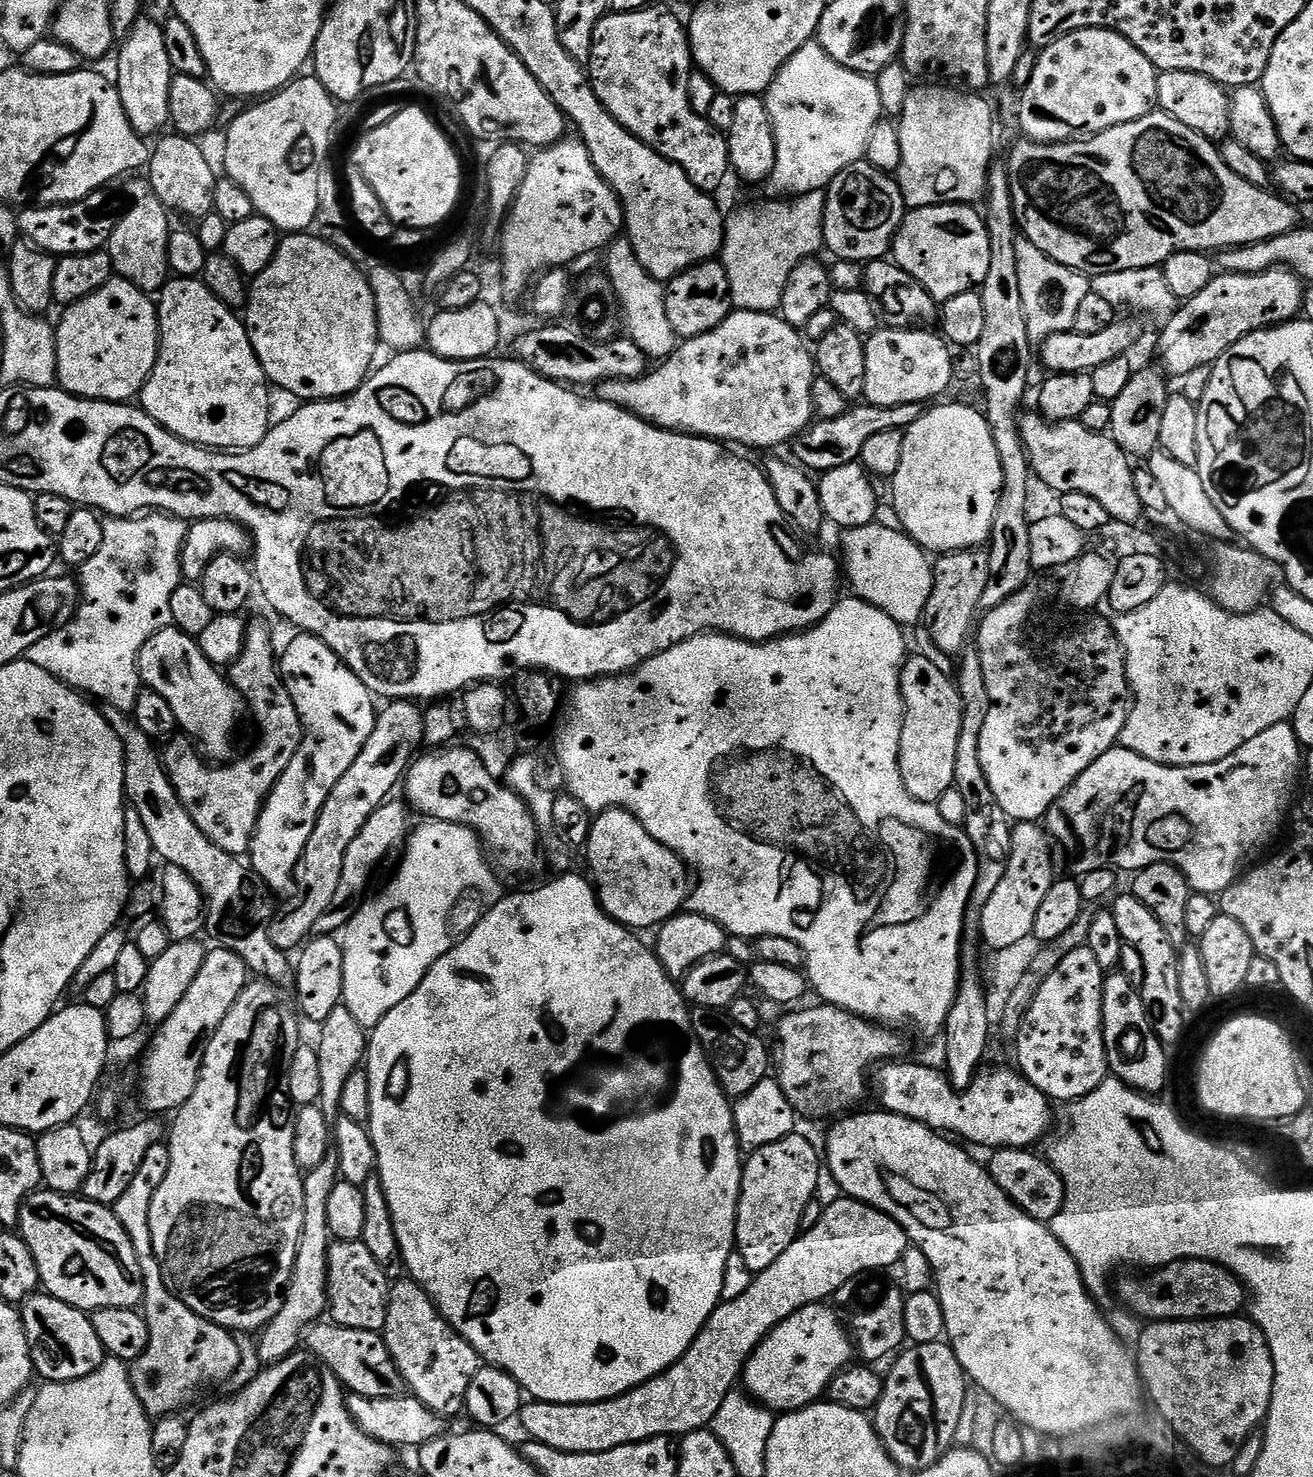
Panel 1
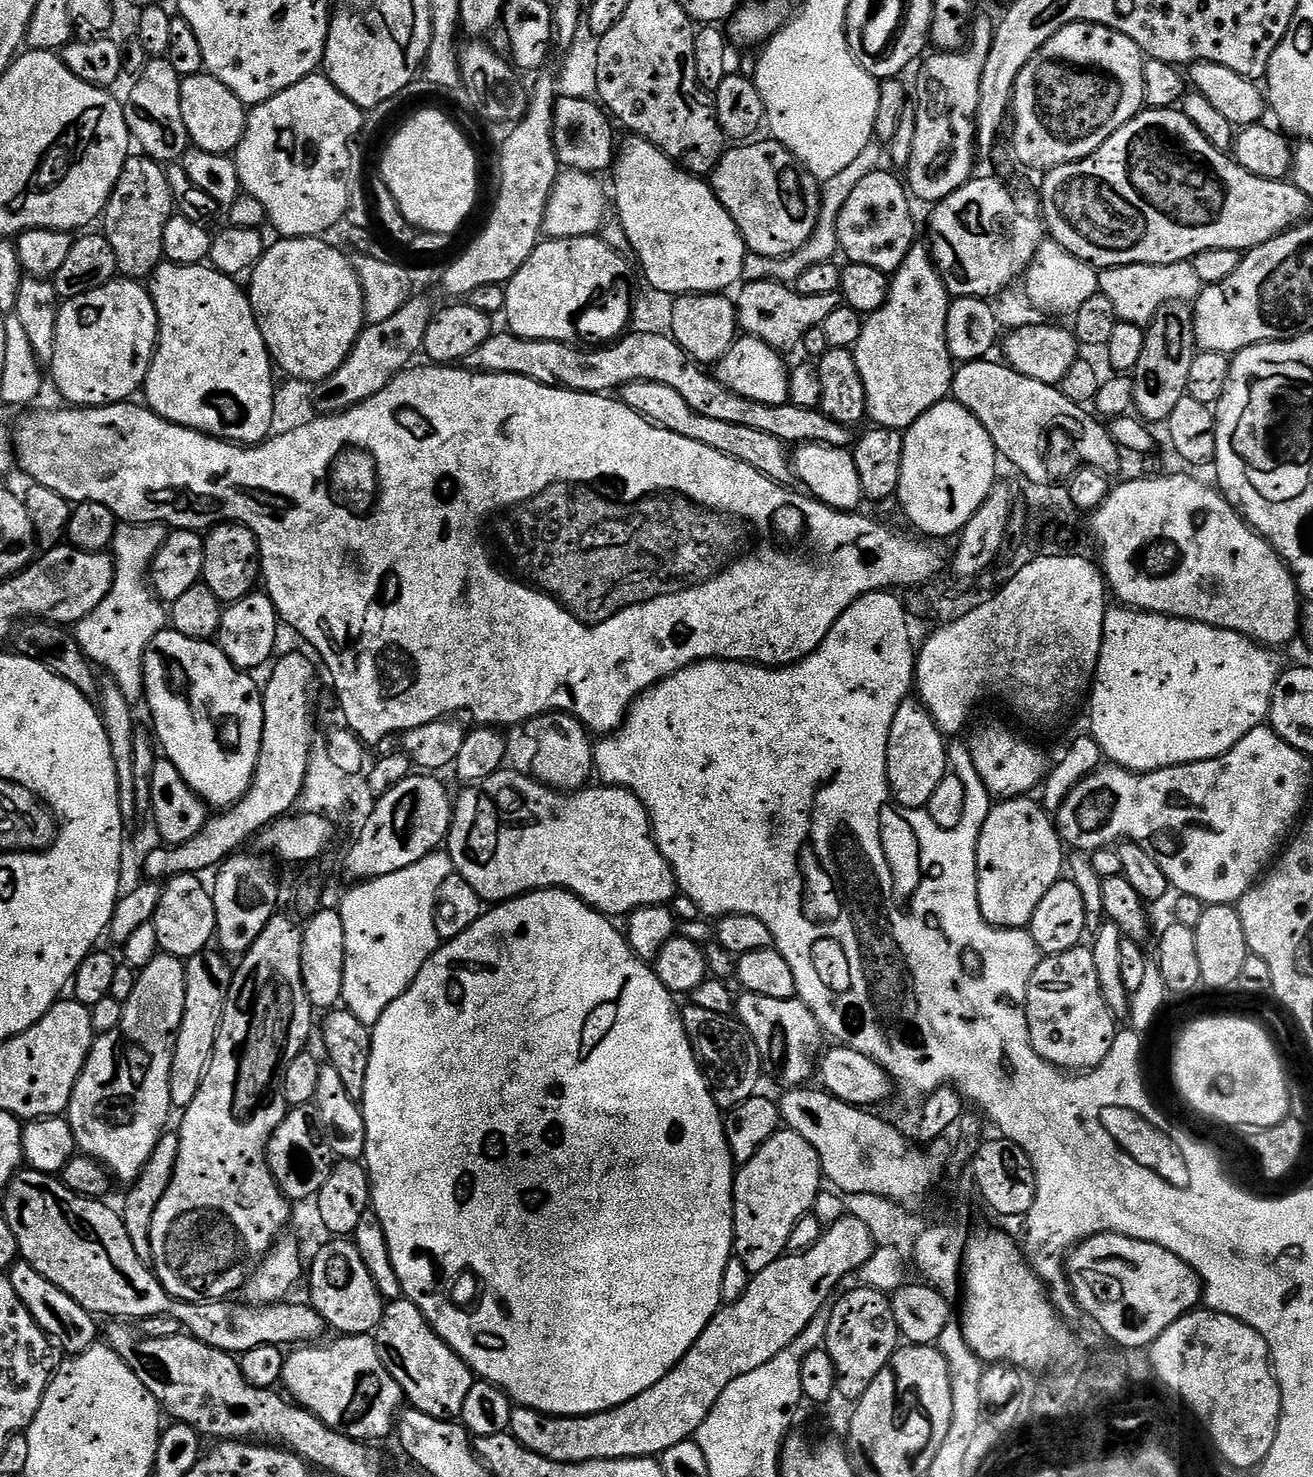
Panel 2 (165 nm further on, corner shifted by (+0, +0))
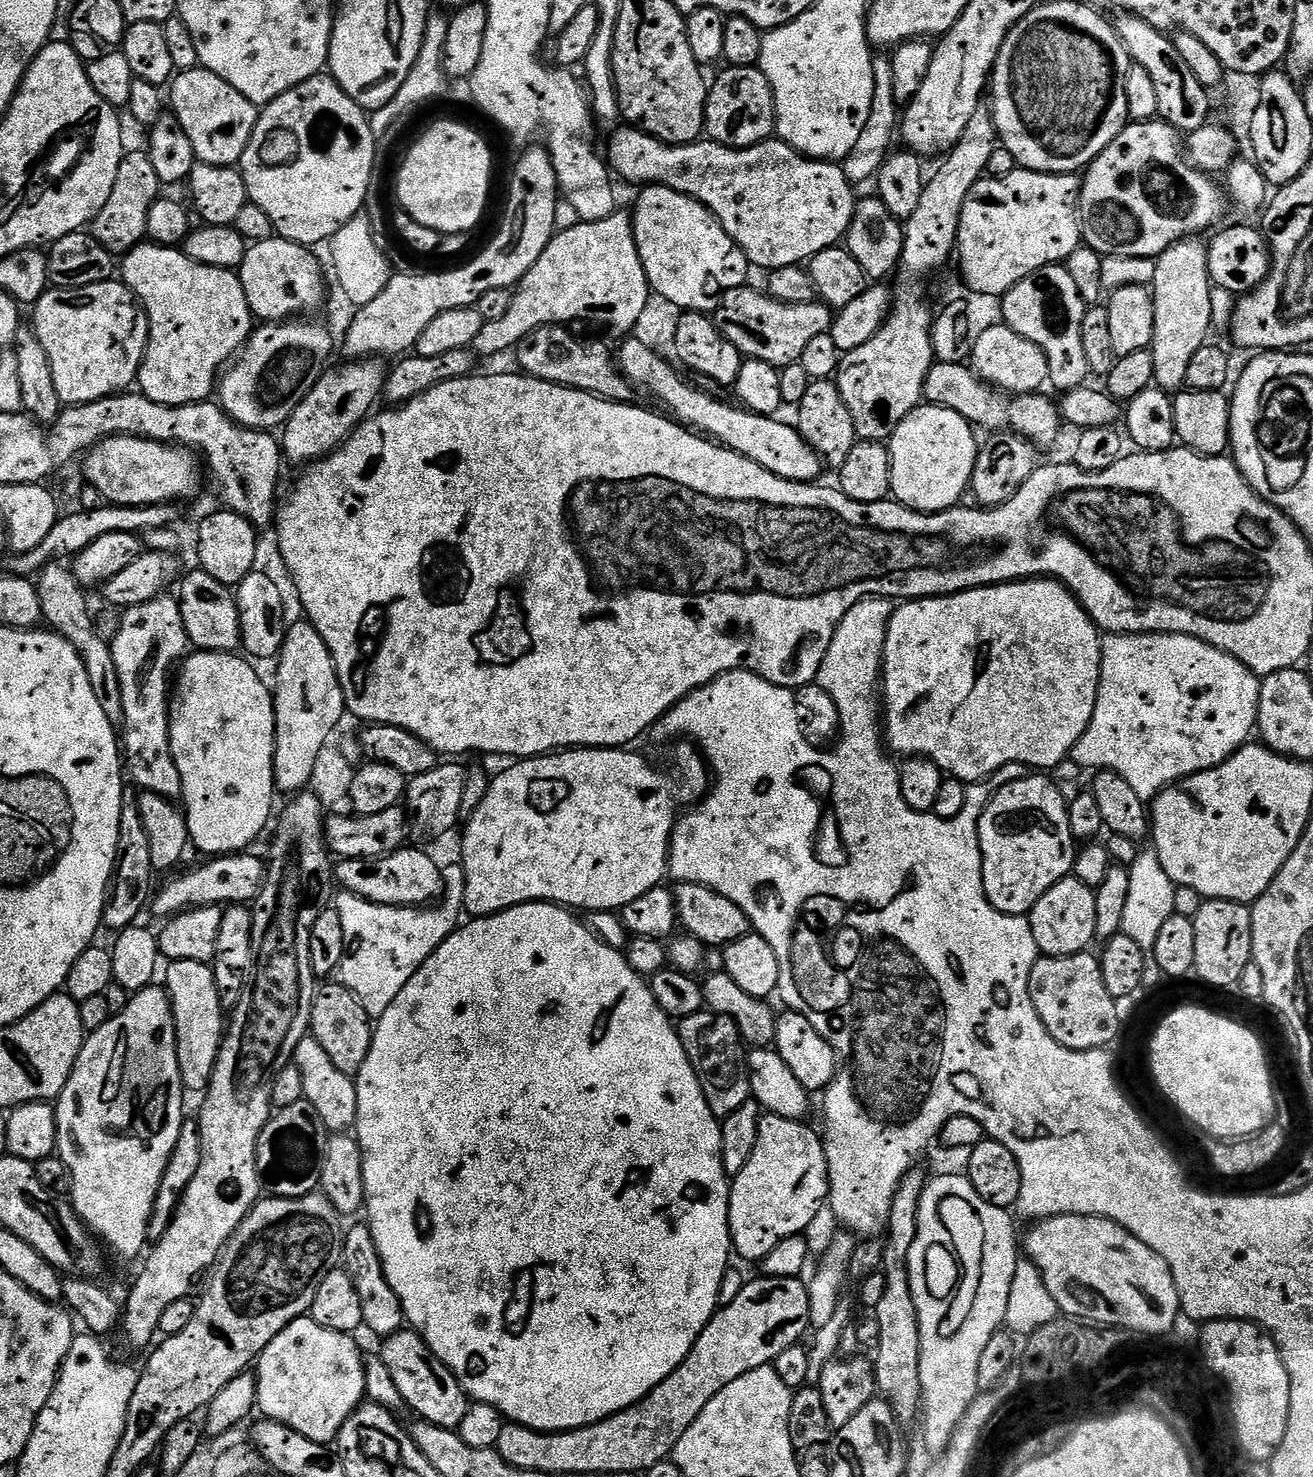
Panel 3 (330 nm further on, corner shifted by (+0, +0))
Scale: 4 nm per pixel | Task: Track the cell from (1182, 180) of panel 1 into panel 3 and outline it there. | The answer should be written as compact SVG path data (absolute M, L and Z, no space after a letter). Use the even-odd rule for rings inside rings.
M1159 118L1129 123L1083 173L1078 205L1083 243L1101 257L1159 258L1170 246L1219 222L1226 196L1212 180L1209 173L1199 172L1186 159L1181 133L1175 128Z

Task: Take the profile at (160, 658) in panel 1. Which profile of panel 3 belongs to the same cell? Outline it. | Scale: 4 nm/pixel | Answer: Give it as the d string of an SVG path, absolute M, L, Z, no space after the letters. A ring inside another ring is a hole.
M193 651L184 657L174 676L174 687L170 692L168 705L168 725L170 726L170 746L174 754L174 762L180 775L180 791L182 807L188 817L188 839L191 847L200 852L209 852L209 857L226 856L243 853L265 828L272 812L276 787L274 781L273 758L276 746L276 702L271 687L264 685L264 680L236 652L202 652Z

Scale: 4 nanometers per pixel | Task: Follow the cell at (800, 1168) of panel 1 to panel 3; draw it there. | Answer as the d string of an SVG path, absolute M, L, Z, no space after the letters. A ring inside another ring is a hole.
M761 1115L758 1146L750 1162L730 1180L728 1225L737 1257L764 1260L784 1239L807 1233L820 1207L825 1207L830 1189L824 1141L819 1131L806 1125L804 1120Z

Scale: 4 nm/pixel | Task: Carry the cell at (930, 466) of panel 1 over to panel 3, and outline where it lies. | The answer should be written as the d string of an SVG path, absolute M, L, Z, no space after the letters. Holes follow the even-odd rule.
M930 403L914 409L894 430L888 444L888 453L892 459L891 495L899 503L913 508L915 512L944 512L948 508L957 507L972 483L978 451L978 439L976 440L975 434L977 435L973 425L954 410Z

